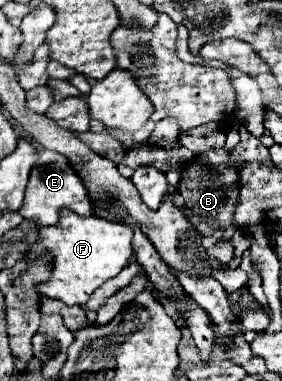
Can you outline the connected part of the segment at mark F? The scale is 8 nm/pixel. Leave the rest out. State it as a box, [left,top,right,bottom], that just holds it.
[24,208,132,306]

